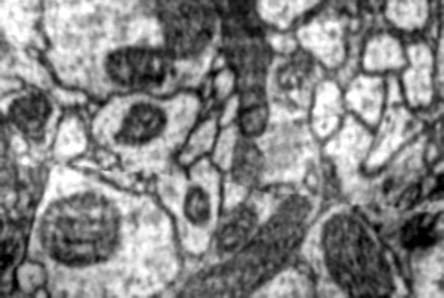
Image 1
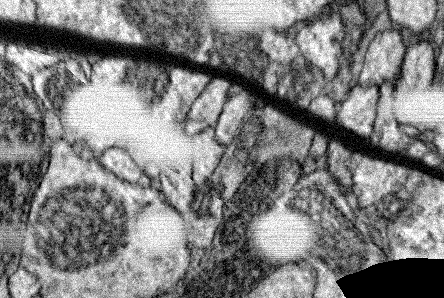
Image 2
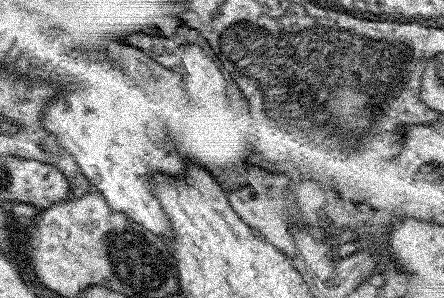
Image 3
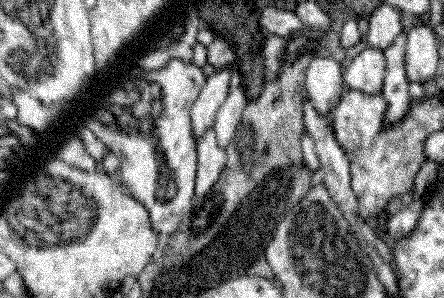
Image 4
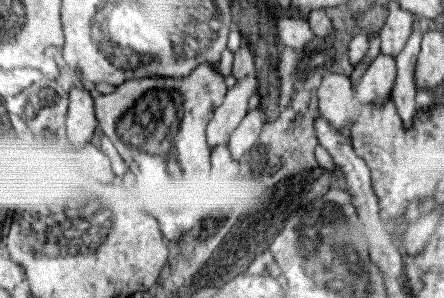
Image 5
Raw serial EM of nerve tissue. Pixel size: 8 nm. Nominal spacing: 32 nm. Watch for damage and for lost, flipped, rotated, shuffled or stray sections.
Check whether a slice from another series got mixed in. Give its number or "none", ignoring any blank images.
3

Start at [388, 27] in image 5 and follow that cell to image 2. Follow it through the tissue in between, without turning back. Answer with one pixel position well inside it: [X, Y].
[384, 57]

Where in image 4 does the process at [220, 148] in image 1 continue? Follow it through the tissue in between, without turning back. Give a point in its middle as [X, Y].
[229, 116]

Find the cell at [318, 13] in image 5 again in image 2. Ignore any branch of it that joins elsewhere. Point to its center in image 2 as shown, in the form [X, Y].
[321, 41]

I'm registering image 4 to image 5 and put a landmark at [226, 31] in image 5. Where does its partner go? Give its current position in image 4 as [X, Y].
[192, 25]

